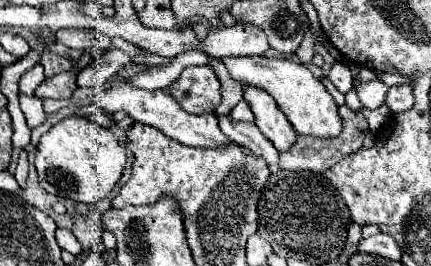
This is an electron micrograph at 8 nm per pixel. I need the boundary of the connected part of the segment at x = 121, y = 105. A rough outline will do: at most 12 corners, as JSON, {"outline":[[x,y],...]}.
{"outline":[[119,83],[99,93],[125,111],[167,137],[221,149],[231,143],[213,113],[191,115],[165,91]]}

